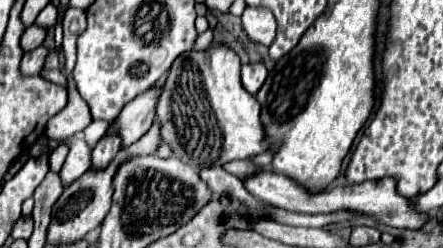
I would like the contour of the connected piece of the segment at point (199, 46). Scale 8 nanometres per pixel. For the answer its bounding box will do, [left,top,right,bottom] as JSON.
[194,29,213,51]

